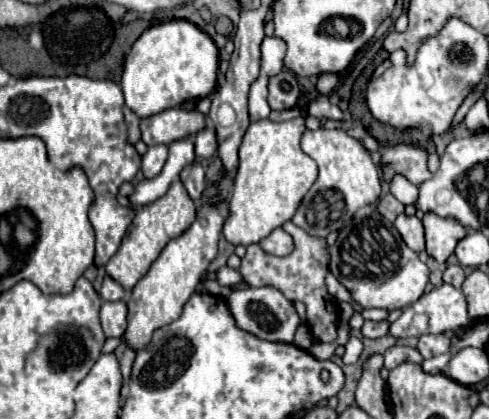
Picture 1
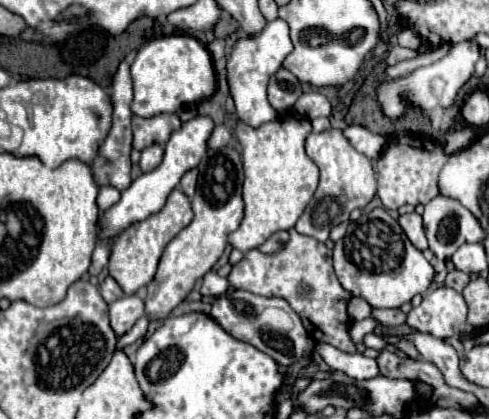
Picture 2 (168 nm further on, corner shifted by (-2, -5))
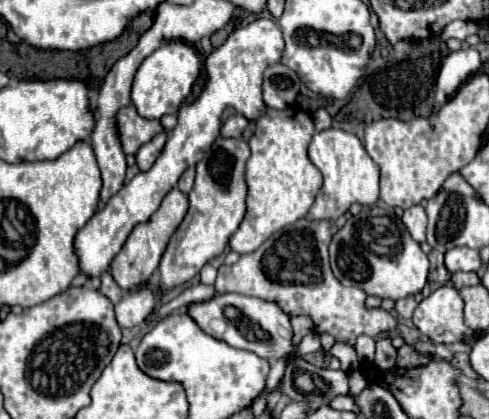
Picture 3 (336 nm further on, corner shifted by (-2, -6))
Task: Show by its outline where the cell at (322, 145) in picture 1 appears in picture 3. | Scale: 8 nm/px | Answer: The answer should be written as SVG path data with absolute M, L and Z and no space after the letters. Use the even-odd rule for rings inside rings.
M334 127L316 133L308 147L308 157L324 175L322 191L316 195L316 201L308 213L312 221L338 219L350 209L352 203L374 205L378 201L378 165L370 159L362 141L354 133Z

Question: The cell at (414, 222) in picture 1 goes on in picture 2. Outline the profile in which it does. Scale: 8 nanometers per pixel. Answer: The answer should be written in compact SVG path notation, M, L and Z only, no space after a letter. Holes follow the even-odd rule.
M412 212L412 214L404 214L400 216L400 226L404 230L404 234L408 236L408 240L418 248L418 250L426 250L428 248L428 242L426 242L426 236L424 236L424 230L422 230L422 216Z

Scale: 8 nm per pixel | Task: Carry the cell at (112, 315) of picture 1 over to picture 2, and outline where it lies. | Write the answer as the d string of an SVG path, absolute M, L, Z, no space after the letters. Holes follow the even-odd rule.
M136 294L124 296L118 302L112 302L110 306L110 326L116 332L116 336L126 334L134 322L144 314L144 302Z

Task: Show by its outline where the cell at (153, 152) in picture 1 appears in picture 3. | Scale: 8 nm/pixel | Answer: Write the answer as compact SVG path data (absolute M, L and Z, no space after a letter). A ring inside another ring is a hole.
M166 131L158 133L152 141L144 143L144 145L138 149L138 153L136 153L136 165L140 167L140 171L148 171L148 169L154 165L154 161L156 161L158 155L160 155L160 151L164 149L164 143L166 143Z

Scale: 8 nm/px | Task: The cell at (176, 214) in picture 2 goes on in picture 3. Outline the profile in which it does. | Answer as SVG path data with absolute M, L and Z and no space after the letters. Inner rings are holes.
M174 187L164 199L162 199L162 205L156 209L156 213L150 217L150 221L146 223L140 223L132 229L130 237L126 239L122 251L116 255L116 259L112 261L110 265L110 271L112 271L112 277L116 279L116 283L124 289L124 291L130 291L134 287L140 287L144 285L152 273L156 271L160 259L162 259L162 253L166 251L166 245L172 237L172 233L176 231L176 227L182 223L184 215L188 211L188 197L178 191L178 187Z

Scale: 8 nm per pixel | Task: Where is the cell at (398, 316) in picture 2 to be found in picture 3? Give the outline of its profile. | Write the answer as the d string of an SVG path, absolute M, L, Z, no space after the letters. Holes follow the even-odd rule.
M410 295L410 297L406 297L406 299L398 299L396 301L396 311L402 315L402 317L406 317L406 319L410 319L412 317L412 311L418 307L418 303L416 303L416 299Z

